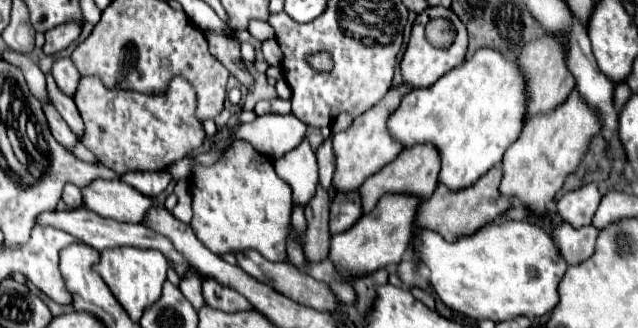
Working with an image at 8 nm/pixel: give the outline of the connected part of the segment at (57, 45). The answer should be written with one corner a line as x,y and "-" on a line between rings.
66,21
66,25
58,25
46,33
46,43
44,43
44,53
46,55
56,55
58,51
66,49
74,39
80,35
80,25
78,21

